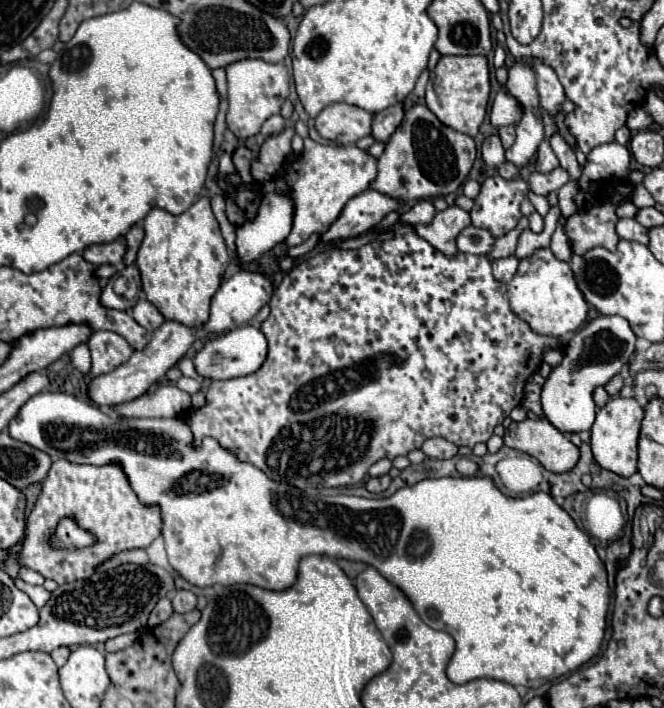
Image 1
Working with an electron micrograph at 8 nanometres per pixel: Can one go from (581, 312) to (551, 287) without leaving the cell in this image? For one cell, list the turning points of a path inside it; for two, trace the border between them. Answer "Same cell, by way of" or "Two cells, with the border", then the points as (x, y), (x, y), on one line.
Same cell, by way of (563, 303)

